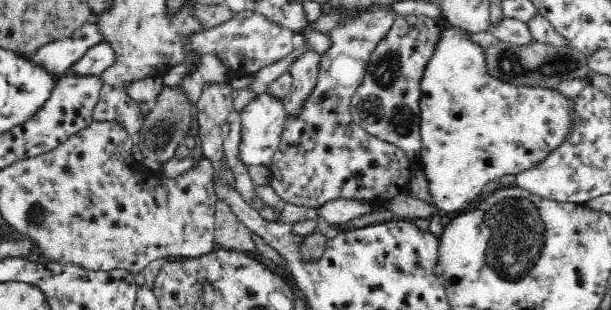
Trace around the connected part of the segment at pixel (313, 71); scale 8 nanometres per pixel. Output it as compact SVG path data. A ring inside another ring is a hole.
M307 50L299 56L289 68L292 76L292 88L281 100L284 103L285 119L300 114L305 100L311 95L318 80L321 57L315 50Z

